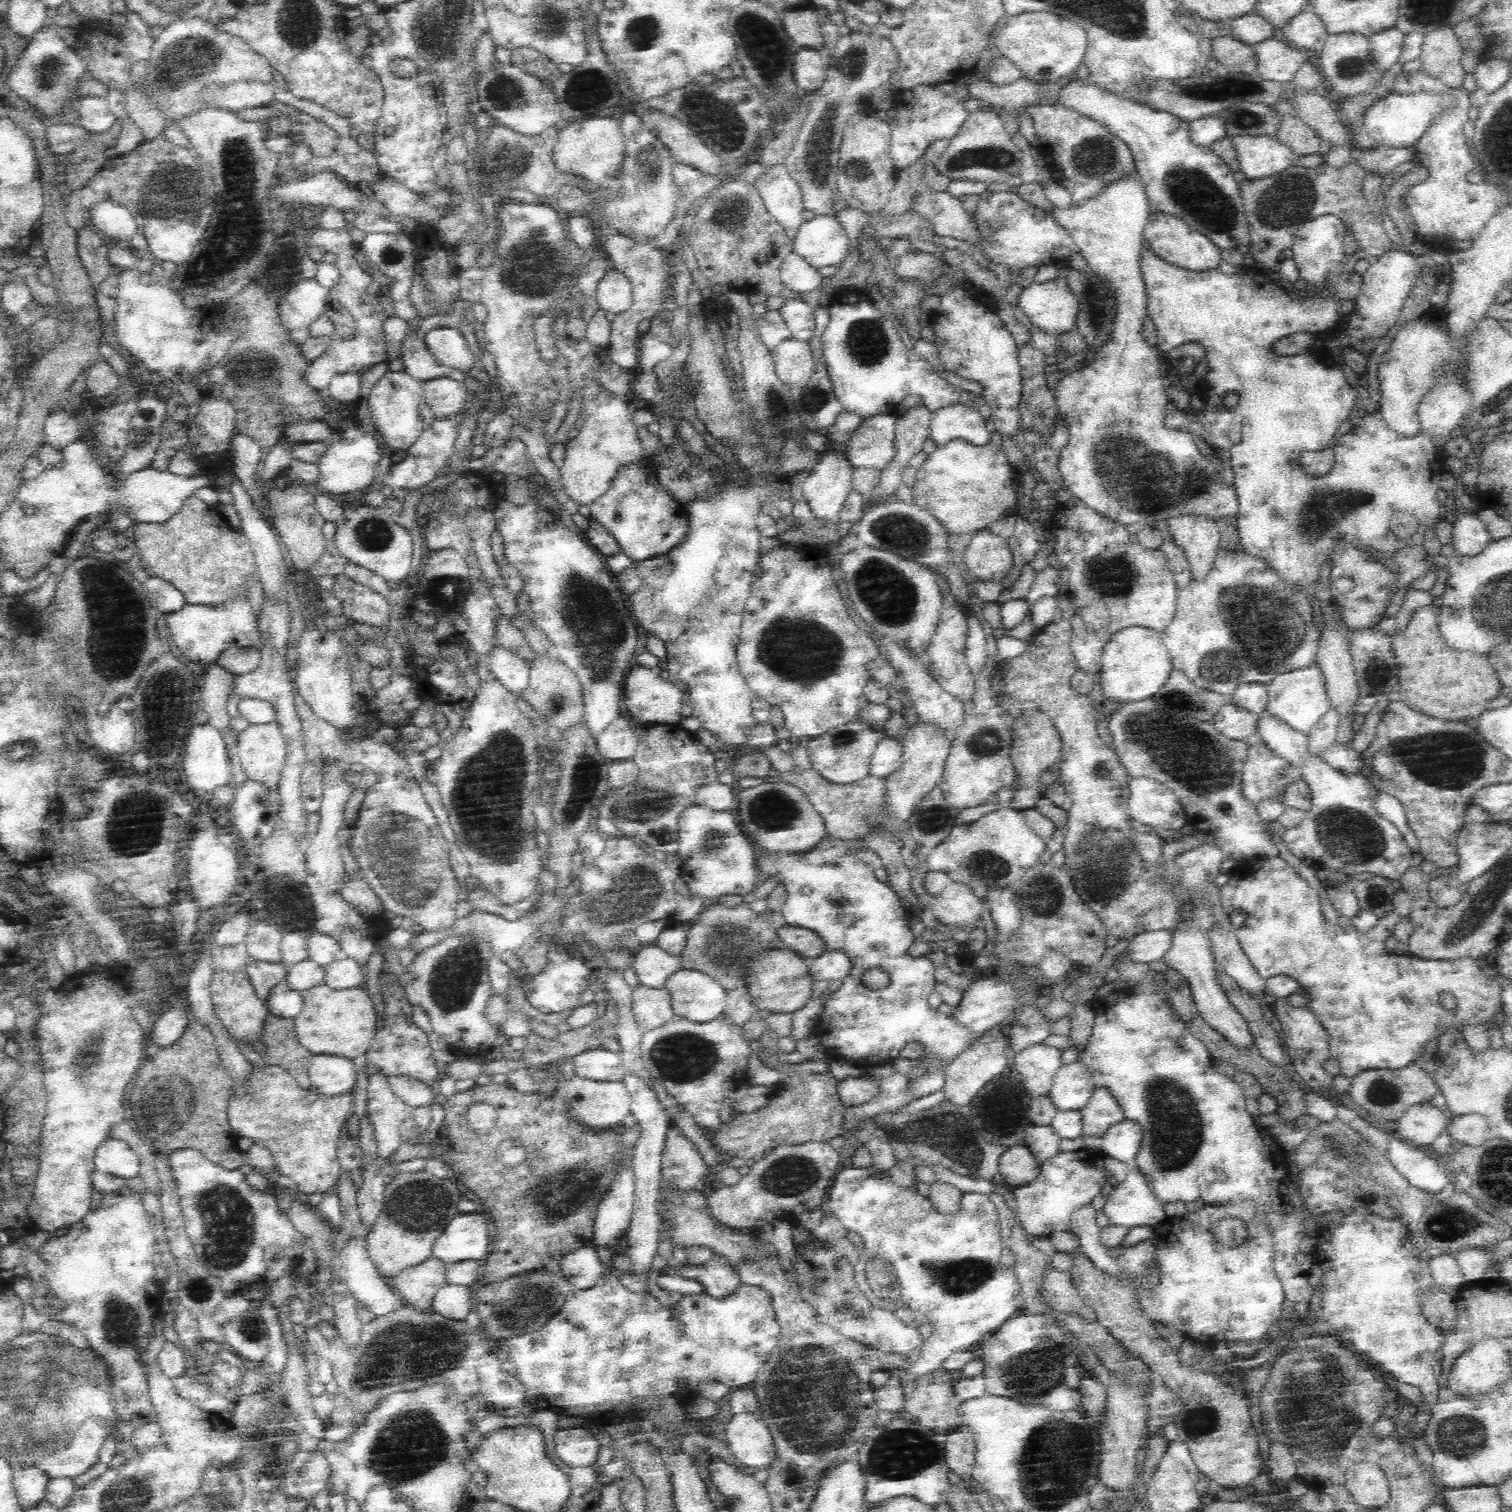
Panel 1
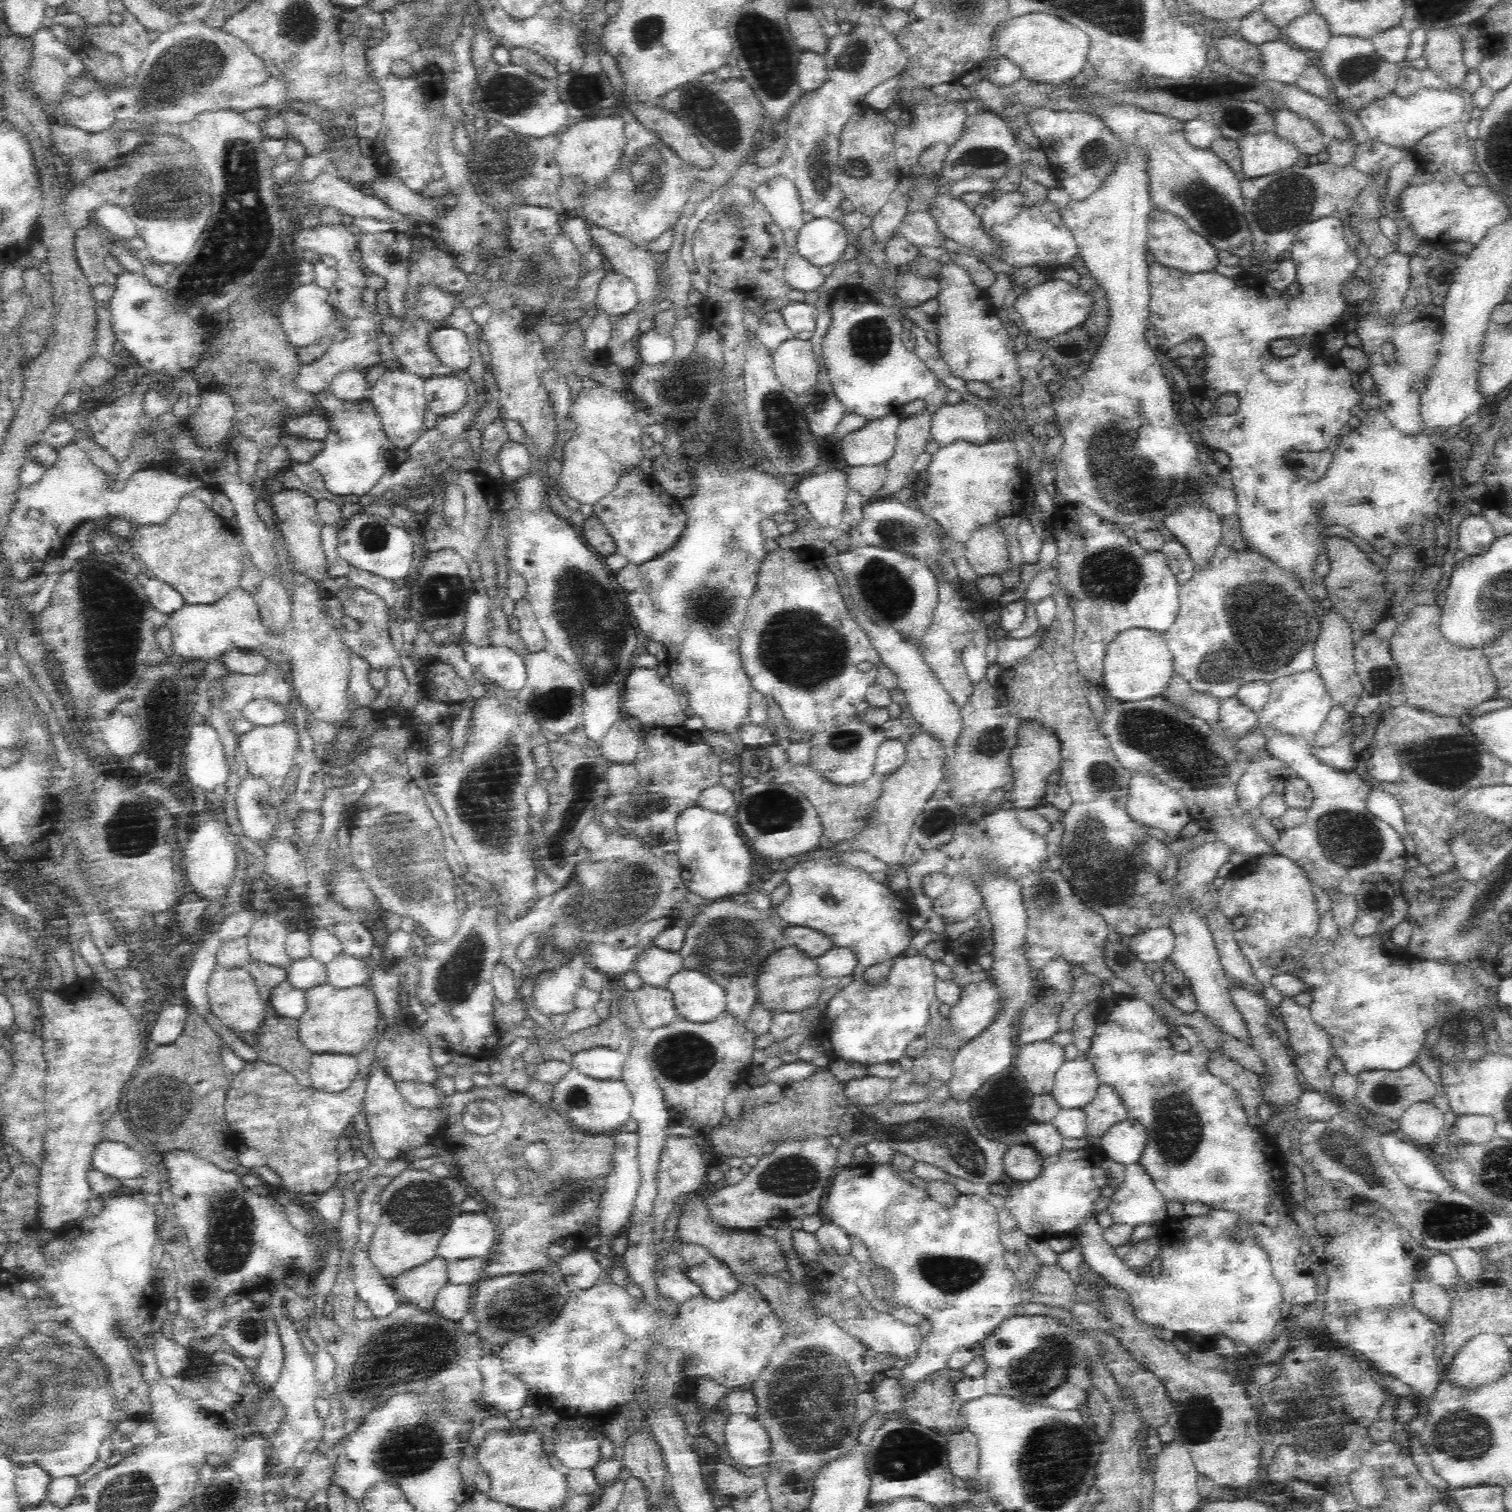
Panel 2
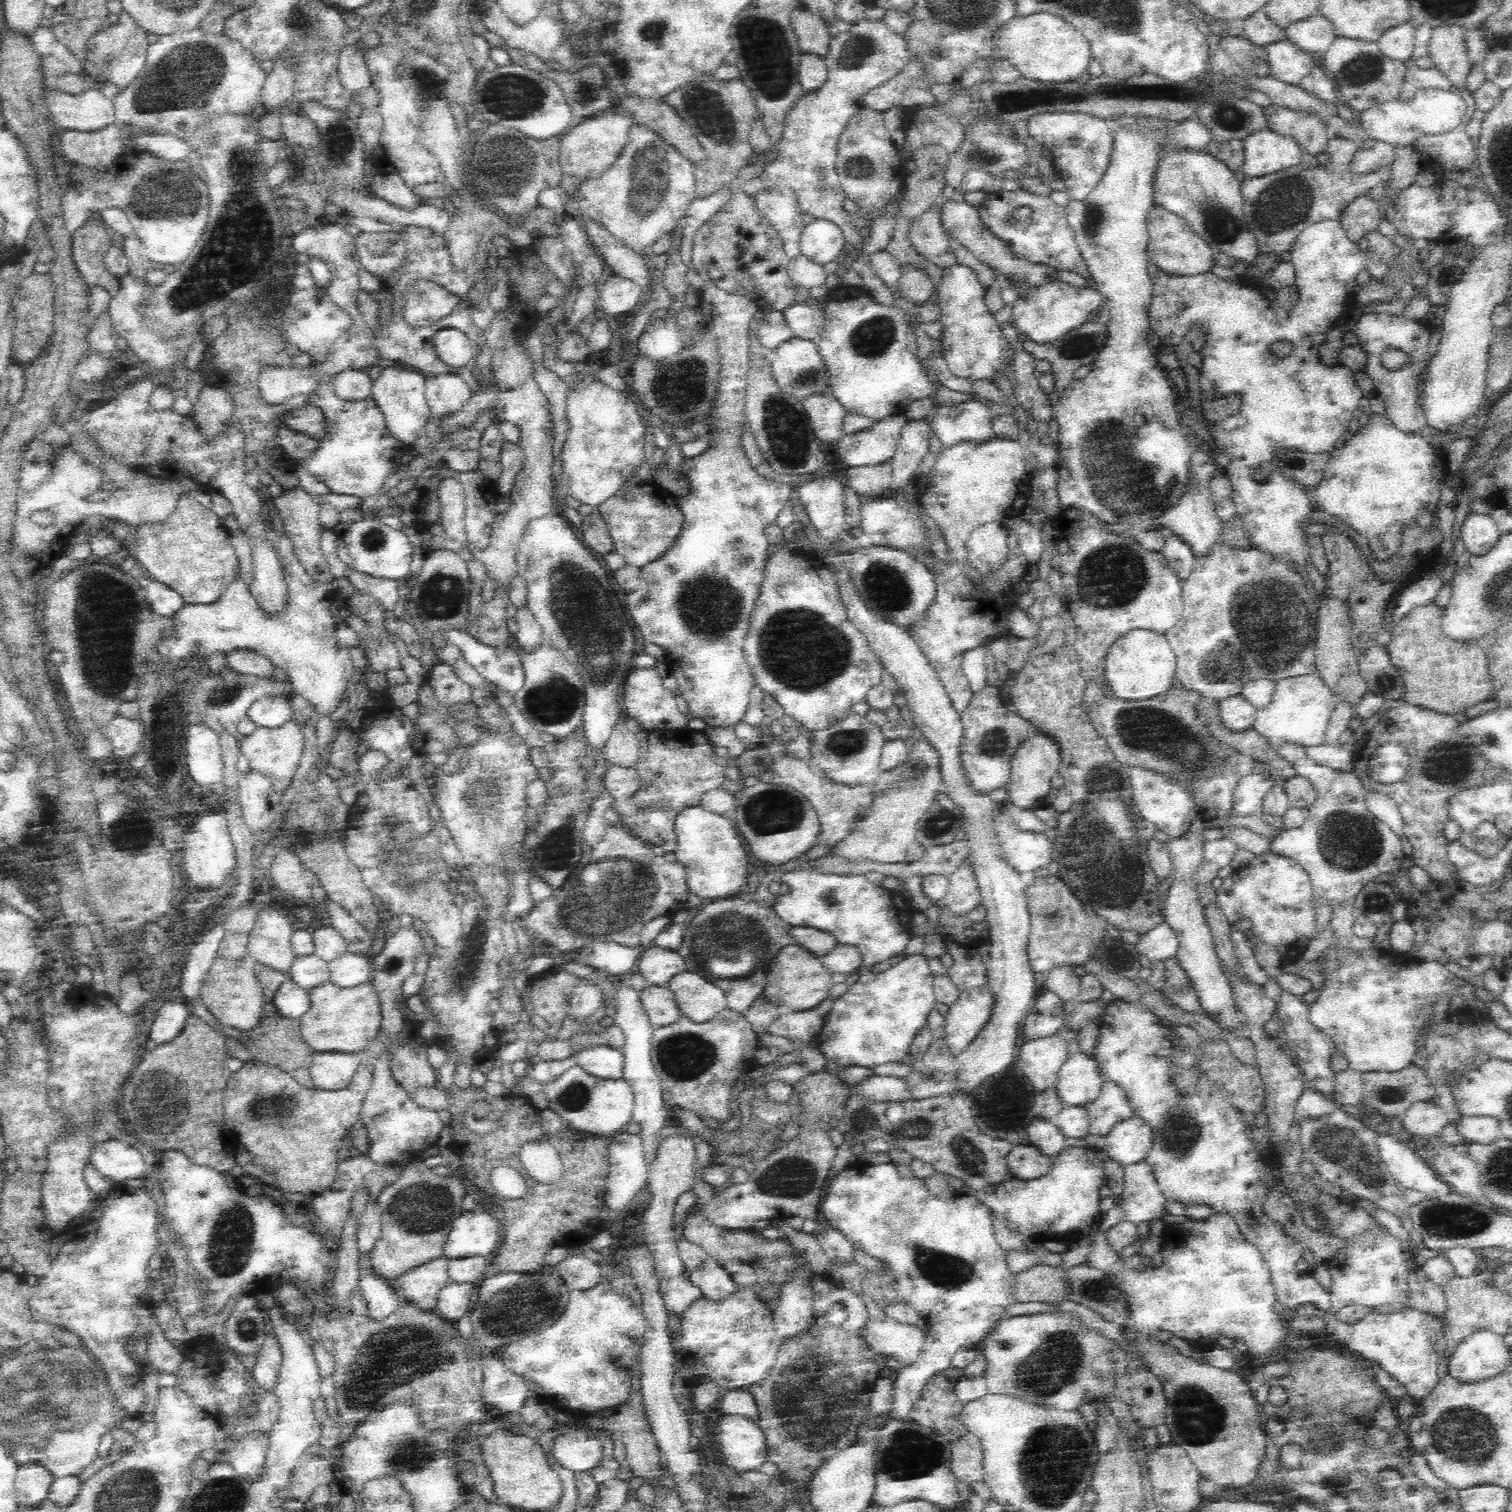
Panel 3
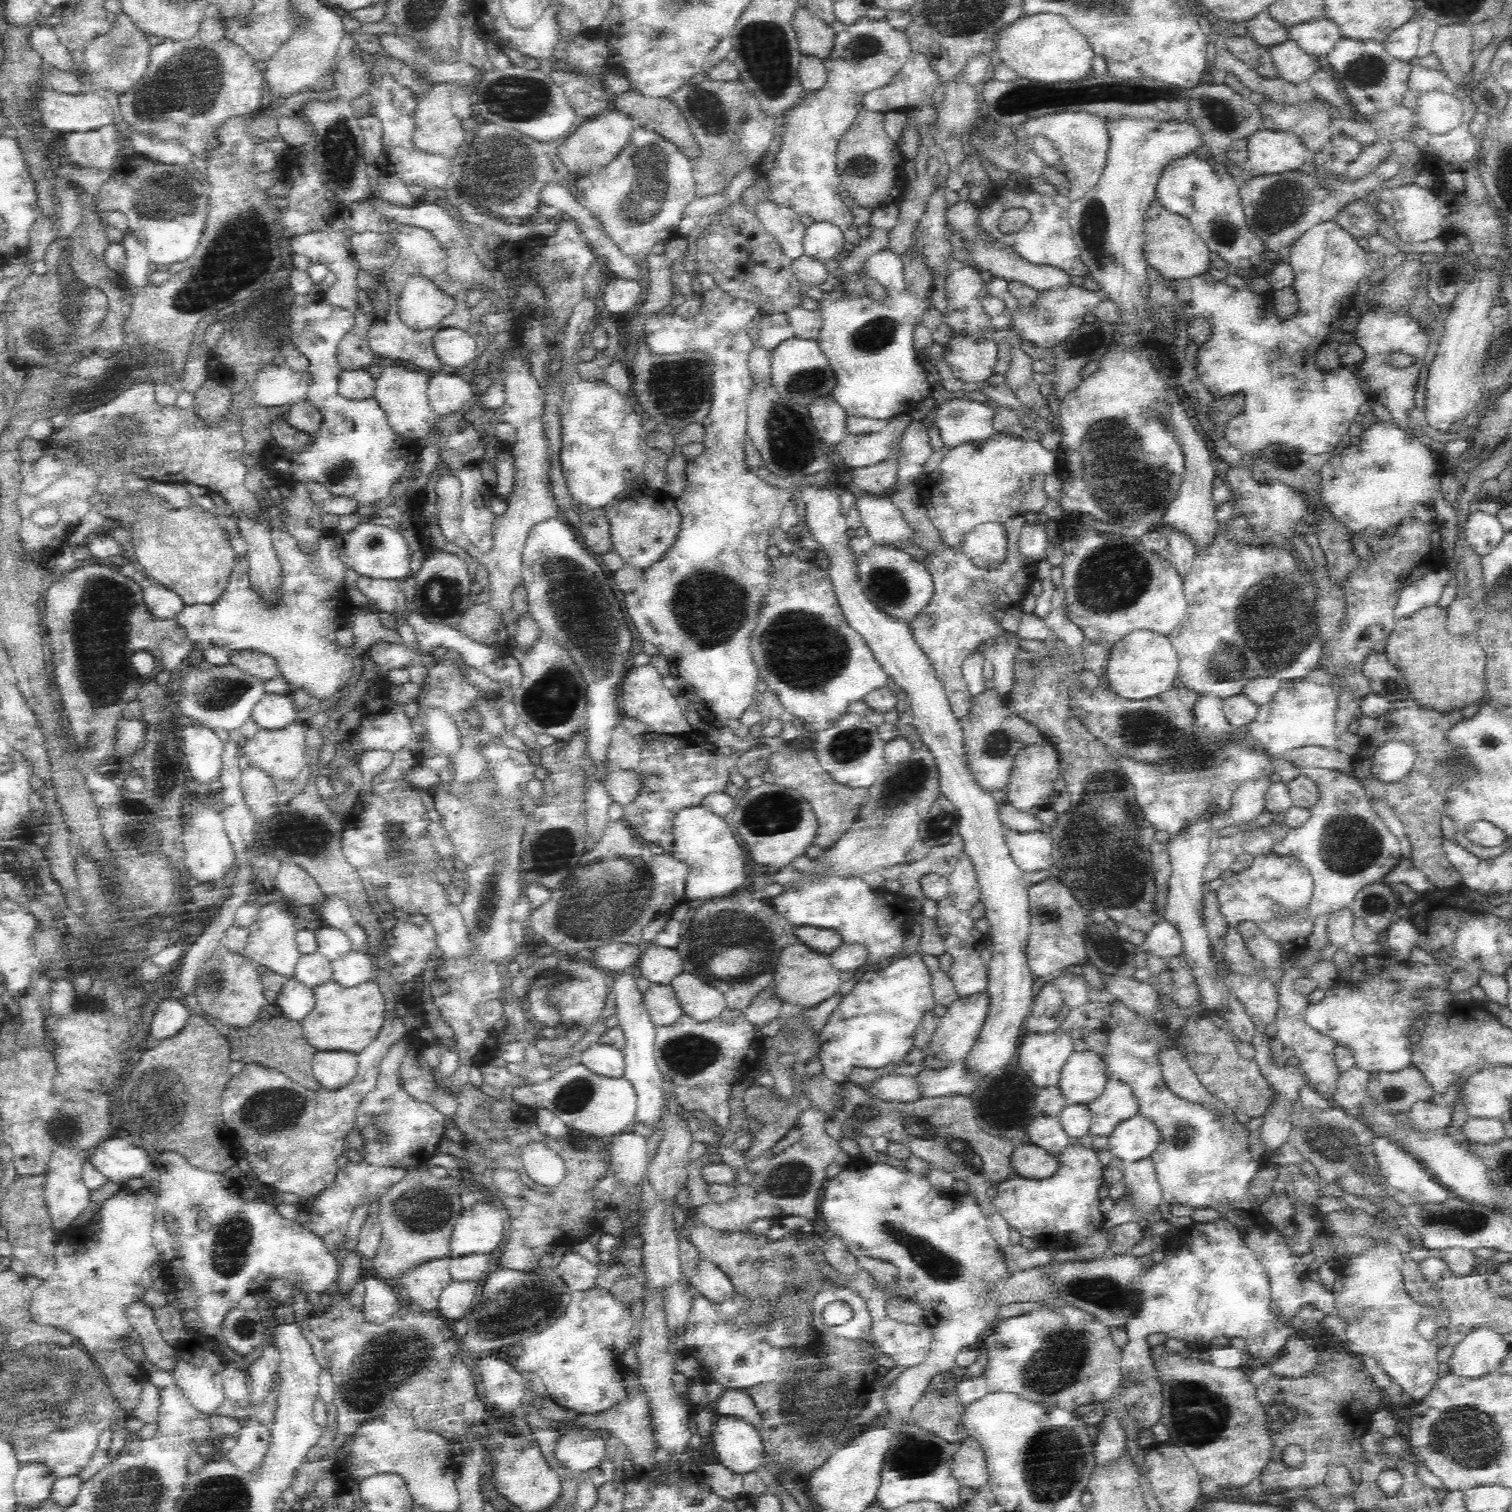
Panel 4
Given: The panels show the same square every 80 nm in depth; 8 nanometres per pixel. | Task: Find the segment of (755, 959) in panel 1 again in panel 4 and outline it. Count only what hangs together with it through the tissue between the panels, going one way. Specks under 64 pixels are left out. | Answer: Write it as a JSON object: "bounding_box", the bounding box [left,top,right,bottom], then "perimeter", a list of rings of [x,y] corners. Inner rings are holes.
{"bounding_box":[771,943,842,1008],"perimeter":[[[804,943],[789,944],[782,949],[776,969],[773,972],[771,990],[780,1001],[810,1008],[828,1000],[838,993],[842,979],[840,971],[834,969],[828,955],[818,953]]]}

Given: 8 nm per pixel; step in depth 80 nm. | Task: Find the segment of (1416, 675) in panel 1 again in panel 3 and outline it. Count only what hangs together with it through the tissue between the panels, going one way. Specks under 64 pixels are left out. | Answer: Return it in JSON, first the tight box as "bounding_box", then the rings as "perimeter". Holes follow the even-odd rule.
{"bounding_box":[1385,603,1494,714],"perimeter":[[[1435,603],[1416,606],[1406,614],[1404,620],[1392,625],[1391,641],[1385,647],[1390,661],[1404,678],[1406,694],[1403,701],[1442,714],[1458,714],[1488,700],[1494,688],[1484,650],[1474,642],[1450,640],[1446,634],[1442,634],[1440,622],[1442,607]]]}

